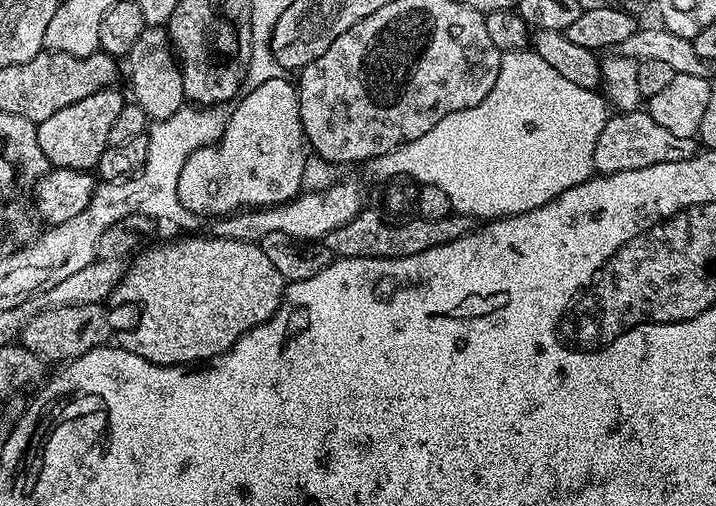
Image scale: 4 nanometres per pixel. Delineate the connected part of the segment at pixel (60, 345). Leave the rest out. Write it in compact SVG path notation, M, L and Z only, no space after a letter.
M104 304L66 305L34 315L22 330L20 344L45 361L67 362L76 360L94 348L103 347L111 339L111 331L107 307Z

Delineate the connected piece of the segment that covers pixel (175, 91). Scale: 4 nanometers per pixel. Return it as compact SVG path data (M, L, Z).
M145 26L142 34L138 34L138 42L130 46L126 57L128 63L128 80L132 83L131 99L140 107L149 121L170 118L180 108L185 107L186 97L182 86L182 74L170 36L163 27Z

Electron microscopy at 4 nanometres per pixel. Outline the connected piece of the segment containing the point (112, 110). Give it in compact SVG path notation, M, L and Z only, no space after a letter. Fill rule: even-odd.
M115 87L103 88L90 98L82 98L82 102L74 102L74 106L58 110L58 114L50 114L36 126L38 146L42 146L42 154L46 154L52 168L95 169L98 158L108 149L110 125L126 103L126 96L116 91Z

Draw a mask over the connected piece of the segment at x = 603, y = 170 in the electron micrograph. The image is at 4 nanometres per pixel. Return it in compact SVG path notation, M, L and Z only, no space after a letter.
M647 110L621 112L609 115L602 134L598 134L598 146L594 146L593 169L597 173L609 176L622 170L642 170L642 166L654 166L658 162L678 162L690 158L697 151L695 139L680 138L670 134L663 126L658 126L650 118Z

